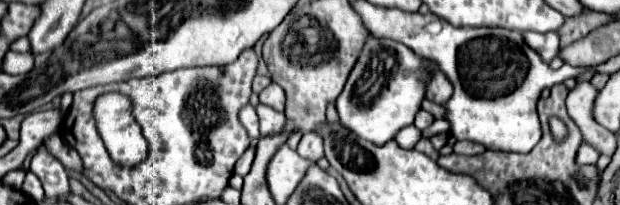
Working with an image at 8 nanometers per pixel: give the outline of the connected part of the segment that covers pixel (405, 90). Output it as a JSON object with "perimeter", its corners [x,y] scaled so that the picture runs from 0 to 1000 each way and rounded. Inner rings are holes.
{"perimeter":[[[597,185],[584,234],[552,459],[542,478],[548,605],[577,673],[610,712],[623,702],[642,654],[645,624],[668,595],[668,556],[677,537],[677,498],[684,488],[684,371],[690,361],[690,332],[697,332],[697,312],[671,273],[652,215],[626,185]],[[597,322],[632,322],[632,351],[600,341]]]}

